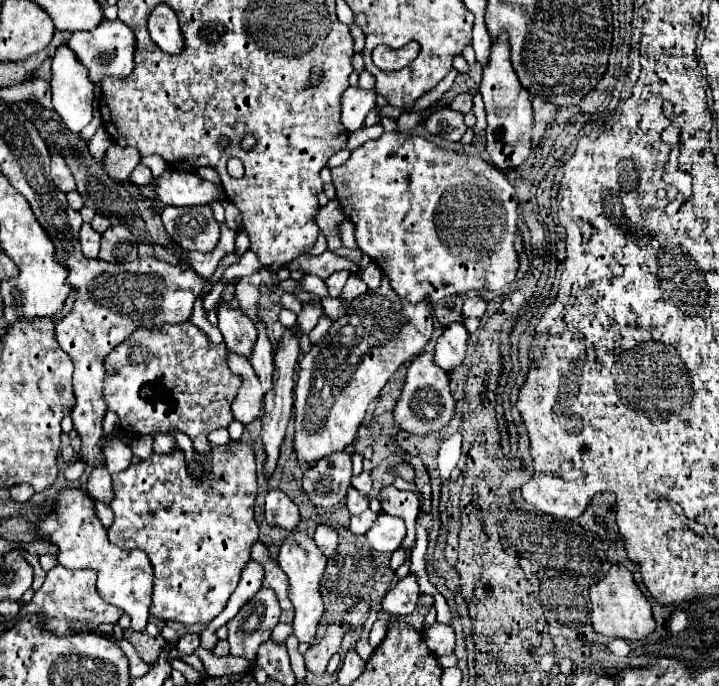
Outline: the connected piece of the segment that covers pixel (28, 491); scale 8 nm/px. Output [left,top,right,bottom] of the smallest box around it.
[9,484,33,502]

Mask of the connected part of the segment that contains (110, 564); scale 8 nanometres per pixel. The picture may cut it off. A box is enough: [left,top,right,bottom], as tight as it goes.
[33,486,153,630]

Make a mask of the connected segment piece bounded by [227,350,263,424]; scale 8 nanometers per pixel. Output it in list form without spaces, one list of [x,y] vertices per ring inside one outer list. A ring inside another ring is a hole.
[[[227,350],[227,364],[229,364],[229,370],[235,372],[237,376],[241,376],[241,380],[243,380],[243,384],[231,404],[233,416],[235,416],[235,420],[249,424],[261,412],[261,404],[263,404],[261,384],[257,380],[257,374],[253,372],[249,360],[245,360],[245,356],[233,356],[233,352]]]

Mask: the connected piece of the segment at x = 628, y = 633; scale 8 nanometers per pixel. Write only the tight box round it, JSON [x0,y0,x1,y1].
[589,562,655,640]

